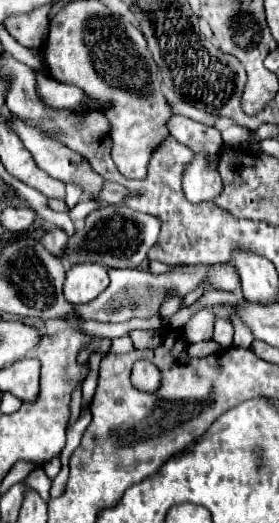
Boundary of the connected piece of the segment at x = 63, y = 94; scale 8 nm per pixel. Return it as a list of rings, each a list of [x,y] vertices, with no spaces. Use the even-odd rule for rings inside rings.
[[[36,73],[36,77],[38,77],[38,91],[40,91],[42,99],[46,101],[46,105],[50,105],[52,109],[76,109],[82,103],[90,101],[82,93],[82,89],[78,89],[74,85],[58,83],[42,73]]]

